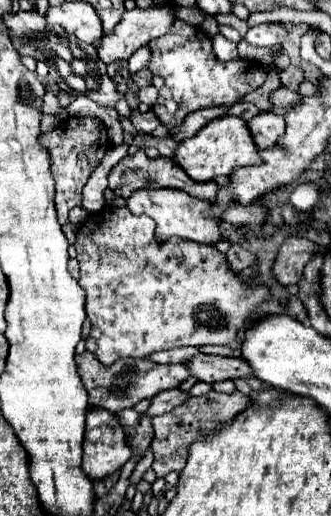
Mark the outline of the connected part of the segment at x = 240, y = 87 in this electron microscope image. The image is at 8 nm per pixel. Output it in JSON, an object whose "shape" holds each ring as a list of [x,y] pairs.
{"shape":[[[174,21],[170,31],[150,41],[148,47],[152,53],[148,69],[152,71],[152,75],[160,75],[164,79],[164,87],[158,91],[158,101],[152,111],[166,127],[180,125],[188,113],[198,109],[216,105],[230,107],[250,91],[258,89],[266,79],[264,69],[254,61],[218,61],[212,51],[210,37],[200,27],[188,25],[186,21]]]}

